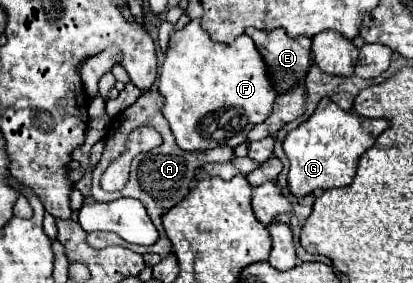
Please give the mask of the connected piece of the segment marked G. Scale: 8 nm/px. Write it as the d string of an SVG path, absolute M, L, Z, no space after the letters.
M322 98L312 116L284 138L284 152L290 160L288 188L294 196L306 196L314 190L342 188L354 180L360 156L388 128L386 120L370 120L344 112L330 98Z

